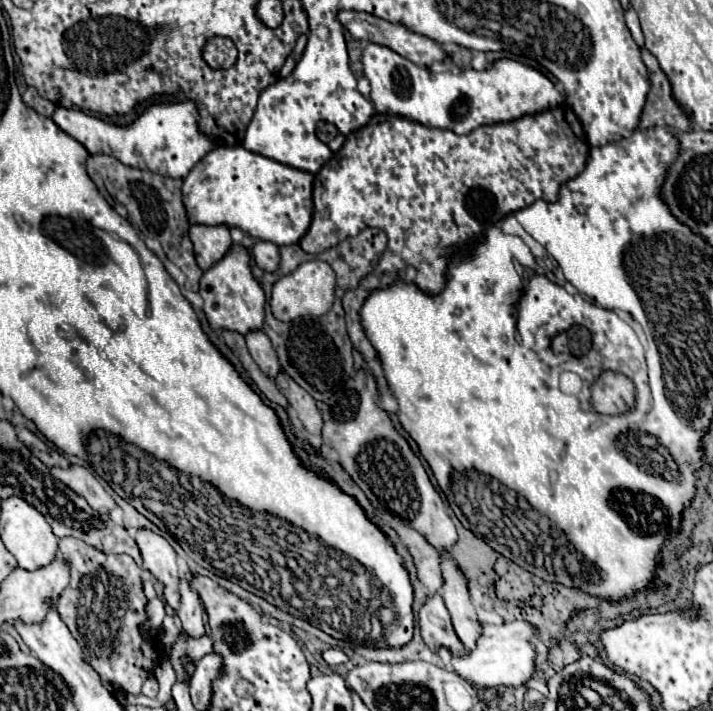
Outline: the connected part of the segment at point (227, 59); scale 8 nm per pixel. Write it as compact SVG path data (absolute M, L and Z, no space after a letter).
M213 37L207 41L203 49L203 59L213 69L229 69L237 61L237 49L231 39L227 37Z

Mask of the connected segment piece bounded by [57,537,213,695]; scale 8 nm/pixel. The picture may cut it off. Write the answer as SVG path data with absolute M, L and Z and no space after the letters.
M63 537L59 541L59 551L63 555L67 555L67 559L71 559L71 581L63 589L57 607L59 607L61 619L69 627L71 635L77 639L77 643L89 655L87 663L97 671L97 675L99 675L99 679L101 679L103 685L113 685L115 683L115 685L121 687L123 693L141 695L141 685L143 685L143 681L149 675L149 659L153 659L153 663L157 663L157 657L161 657L161 655L167 653L165 657L171 659L171 665L173 665L173 671L177 675L177 681L185 681L187 679L185 659L199 661L207 651L213 651L213 639L209 635L203 635L203 637L197 639L197 637L189 637L189 635L185 635L181 631L179 639L173 645L163 647L159 643L159 649L157 649L155 641L147 639L141 633L141 625L147 621L147 613L145 613L147 597L143 593L143 583L141 583L143 569L129 555L107 555L107 553L103 553L103 551L87 545L85 541L75 539L75 537Z

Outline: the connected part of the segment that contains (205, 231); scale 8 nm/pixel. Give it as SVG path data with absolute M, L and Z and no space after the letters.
M191 225L189 239L193 241L197 265L203 271L215 265L231 247L231 235L227 225L215 225L215 227Z

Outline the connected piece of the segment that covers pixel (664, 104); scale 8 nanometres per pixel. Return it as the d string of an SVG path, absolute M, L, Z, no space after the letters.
M643 47L641 49L643 61L649 69L649 79L651 79L651 91L641 115L641 123L639 129L649 129L653 125L667 125L671 129L679 129L679 131L691 131L691 121L689 121L689 113L685 113L681 109L681 105L675 101L673 91L671 91L671 83L667 79L667 75L661 71L657 59Z

